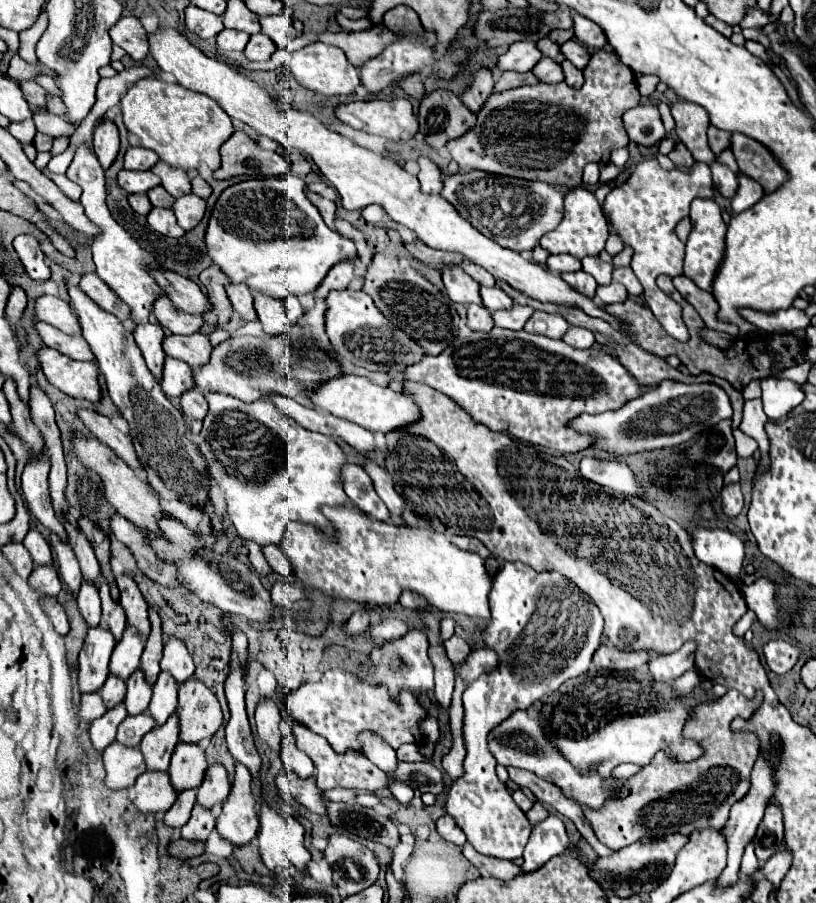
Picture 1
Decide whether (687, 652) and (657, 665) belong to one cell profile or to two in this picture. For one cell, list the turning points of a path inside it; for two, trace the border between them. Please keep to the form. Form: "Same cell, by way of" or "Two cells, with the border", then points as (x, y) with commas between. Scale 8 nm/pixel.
Same cell, by way of (672, 660)

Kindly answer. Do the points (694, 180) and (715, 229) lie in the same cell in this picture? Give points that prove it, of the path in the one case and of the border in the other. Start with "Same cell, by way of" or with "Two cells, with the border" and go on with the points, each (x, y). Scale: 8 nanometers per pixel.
Two cells, with the border (689, 216), (689, 209), (691, 203), (696, 198), (713, 199)

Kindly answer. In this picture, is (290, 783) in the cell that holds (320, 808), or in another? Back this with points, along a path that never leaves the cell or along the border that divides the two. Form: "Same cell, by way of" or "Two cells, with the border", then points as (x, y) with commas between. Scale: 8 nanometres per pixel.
Same cell, by way of (306, 793)

